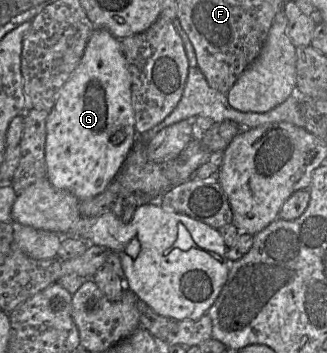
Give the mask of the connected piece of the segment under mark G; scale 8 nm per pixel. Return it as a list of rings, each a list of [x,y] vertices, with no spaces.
[[[95,29],[84,53],[46,118],[44,158],[46,178],[57,189],[73,194],[80,202],[102,193],[115,179],[136,143],[134,110],[131,103],[131,76],[120,40],[106,29]]]

